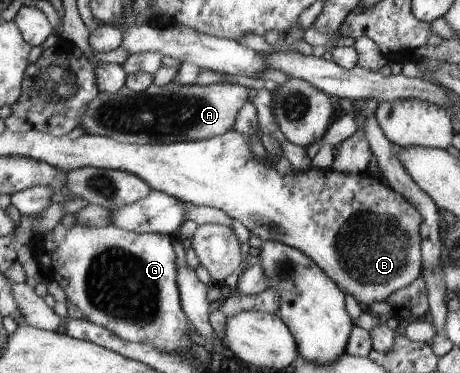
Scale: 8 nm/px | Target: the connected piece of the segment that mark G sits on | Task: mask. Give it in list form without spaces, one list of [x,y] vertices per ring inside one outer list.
[[[59,222],[52,231],[37,233],[29,245],[39,265],[46,267],[52,273],[52,279],[64,290],[66,302],[78,307],[86,320],[112,330],[124,341],[152,344],[152,347],[168,353],[188,354],[195,345],[190,338],[192,324],[180,303],[173,237],[162,233],[137,234],[112,224],[74,225],[65,229]]]

